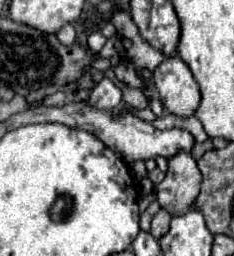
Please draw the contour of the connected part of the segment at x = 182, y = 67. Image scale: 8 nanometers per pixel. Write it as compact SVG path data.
M179 56L165 58L163 64L153 70L153 86L159 92L163 108L175 116L187 118L199 108L199 86L189 66Z

